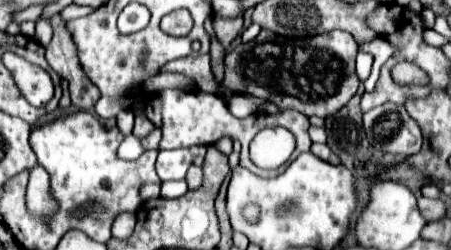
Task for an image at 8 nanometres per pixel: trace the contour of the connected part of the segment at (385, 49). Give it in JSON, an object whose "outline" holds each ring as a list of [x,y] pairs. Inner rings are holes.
{"outline":[[[376,37],[372,43],[364,43],[360,45],[360,51],[366,51],[366,53],[372,53],[374,55],[374,65],[372,65],[372,73],[370,73],[370,79],[364,81],[364,87],[366,91],[372,91],[376,81],[378,81],[378,75],[380,75],[380,67],[394,55],[396,47],[384,39],[384,37]]]}

